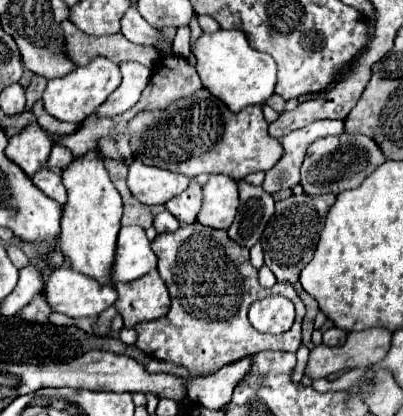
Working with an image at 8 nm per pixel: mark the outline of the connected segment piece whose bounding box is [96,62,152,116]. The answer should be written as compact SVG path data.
M124 62L120 64L122 70L122 84L108 96L108 100L96 110L98 116L116 116L128 108L132 108L144 86L150 80L152 70L146 68L144 64L136 64L136 62Z

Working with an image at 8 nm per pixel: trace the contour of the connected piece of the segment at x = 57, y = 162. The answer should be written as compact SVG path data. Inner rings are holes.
M56 144L56 146L52 148L52 154L50 154L46 166L56 168L56 170L64 170L68 164L72 164L72 160L74 160L72 152L70 152L68 148L62 148L60 144Z

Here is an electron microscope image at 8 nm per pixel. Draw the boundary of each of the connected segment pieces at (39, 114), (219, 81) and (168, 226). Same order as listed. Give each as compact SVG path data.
M36 102L34 108L32 108L32 112L36 114L38 124L40 124L46 132L52 132L52 134L72 134L72 132L74 132L74 124L60 122L60 120L56 120L54 116L50 116L50 114L44 110L42 102Z
M218 30L214 34L202 34L194 46L196 70L204 88L220 98L232 112L240 112L246 106L264 104L276 88L276 62L270 54L258 52L248 46L246 34L240 30Z
M164 210L154 218L154 228L158 234L164 234L164 232L176 232L180 228L180 224L168 210Z

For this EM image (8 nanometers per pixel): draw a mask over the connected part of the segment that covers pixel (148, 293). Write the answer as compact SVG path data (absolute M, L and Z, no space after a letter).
M152 270L132 282L118 282L114 288L118 292L114 306L122 314L126 328L134 328L142 320L152 320L168 314L170 296L158 270Z

